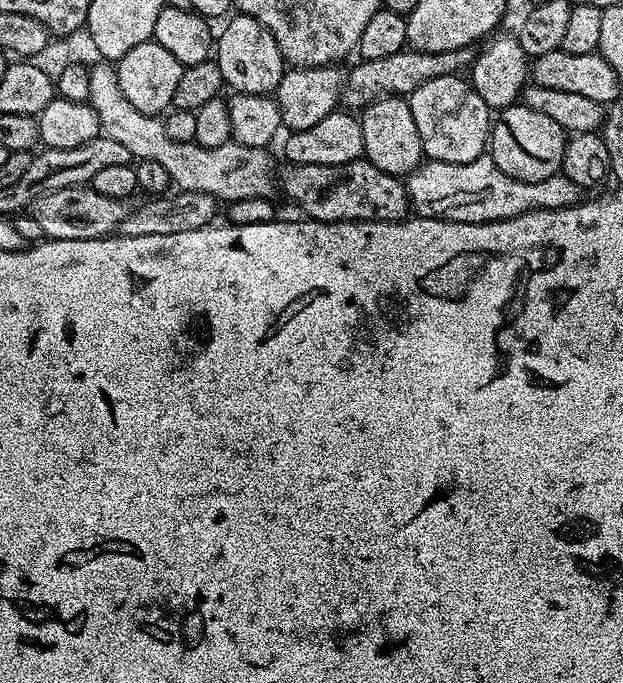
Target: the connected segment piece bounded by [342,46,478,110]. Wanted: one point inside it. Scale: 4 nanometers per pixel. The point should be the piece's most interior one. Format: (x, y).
(369, 80)

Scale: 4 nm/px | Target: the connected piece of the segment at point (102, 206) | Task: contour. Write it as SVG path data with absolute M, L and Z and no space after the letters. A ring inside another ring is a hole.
M91 186L83 188L63 188L47 192L33 200L30 214L38 220L50 240L101 240L103 236L111 236L120 227L120 223L128 217L130 205L127 199L106 198L106 194L98 194Z

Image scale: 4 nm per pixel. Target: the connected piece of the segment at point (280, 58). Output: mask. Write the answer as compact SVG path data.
M243 14L233 15L228 22L214 40L214 59L222 70L225 85L232 88L233 93L245 92L259 96L275 93L278 82L282 82L284 77L286 61L282 50L278 50L278 42L274 42L274 34L270 34L262 22Z

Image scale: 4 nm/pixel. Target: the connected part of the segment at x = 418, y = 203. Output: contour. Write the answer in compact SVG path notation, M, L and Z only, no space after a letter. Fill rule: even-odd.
M488 154L479 156L474 162L466 162L465 164L428 160L412 171L412 175L407 177L406 183L408 185L408 198L417 217L453 220L467 224L485 224L491 220L509 220L518 214L526 214L534 208L538 210L569 208L581 203L582 200L582 189L574 182L570 182L570 178L566 178L563 174L542 178L542 182L522 182L518 178L510 178L510 174L502 174L502 170L498 170L498 166L492 161L491 155Z

